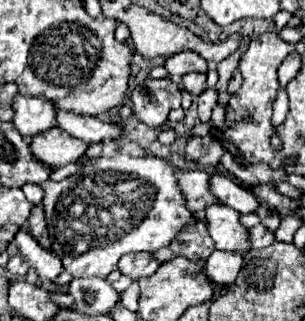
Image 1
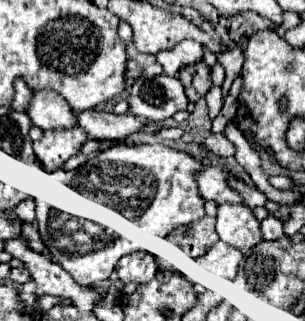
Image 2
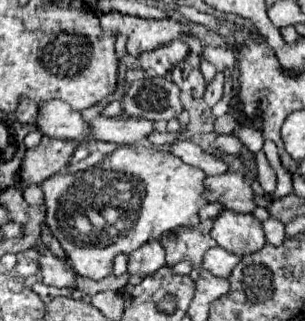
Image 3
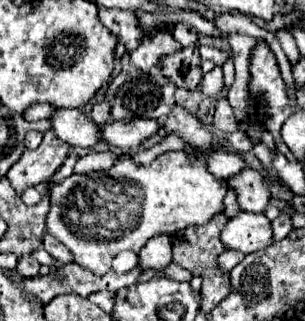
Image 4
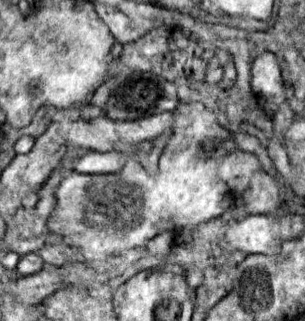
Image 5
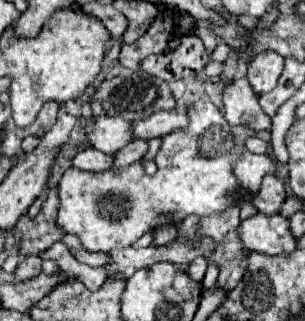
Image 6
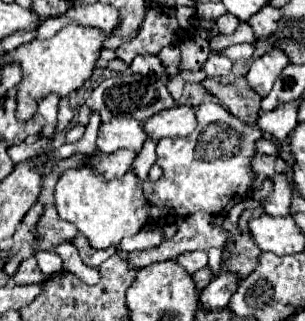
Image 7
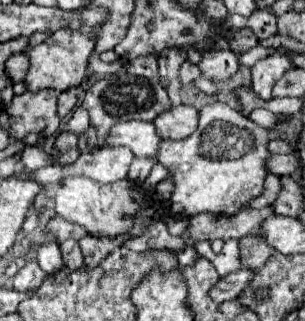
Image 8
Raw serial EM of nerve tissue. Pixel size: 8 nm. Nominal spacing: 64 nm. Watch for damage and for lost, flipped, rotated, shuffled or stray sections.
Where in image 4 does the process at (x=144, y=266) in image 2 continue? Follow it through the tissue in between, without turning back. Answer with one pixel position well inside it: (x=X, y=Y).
(x=156, y=255)

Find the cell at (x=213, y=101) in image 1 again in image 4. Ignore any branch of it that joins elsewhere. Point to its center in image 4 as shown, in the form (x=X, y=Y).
(x=213, y=83)

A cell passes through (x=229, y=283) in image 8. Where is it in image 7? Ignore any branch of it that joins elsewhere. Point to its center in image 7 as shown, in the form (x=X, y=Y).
(x=219, y=293)

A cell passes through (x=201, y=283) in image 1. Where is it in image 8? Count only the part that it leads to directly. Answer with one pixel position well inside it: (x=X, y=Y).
(x=163, y=315)

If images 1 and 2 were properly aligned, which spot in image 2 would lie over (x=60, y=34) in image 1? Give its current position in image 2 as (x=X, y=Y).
(x=64, y=26)

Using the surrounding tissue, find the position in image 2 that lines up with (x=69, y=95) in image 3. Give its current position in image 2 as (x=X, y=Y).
(x=71, y=89)

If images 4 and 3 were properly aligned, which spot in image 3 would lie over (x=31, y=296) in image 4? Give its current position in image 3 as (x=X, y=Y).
(x=29, y=296)

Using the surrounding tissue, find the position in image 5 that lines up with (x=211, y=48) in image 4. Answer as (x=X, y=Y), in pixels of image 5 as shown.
(x=211, y=51)

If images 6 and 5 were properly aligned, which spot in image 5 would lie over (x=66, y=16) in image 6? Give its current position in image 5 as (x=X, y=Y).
(x=68, y=16)

